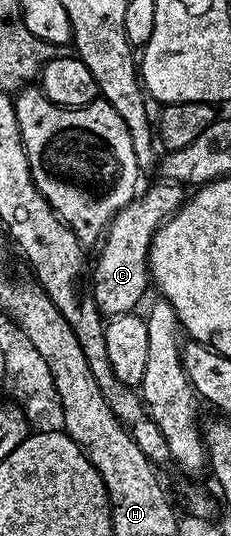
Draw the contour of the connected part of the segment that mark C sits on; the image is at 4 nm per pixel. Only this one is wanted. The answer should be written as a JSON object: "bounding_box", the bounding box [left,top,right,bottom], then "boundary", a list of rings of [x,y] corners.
{"bounding_box":[89,181,185,316],"boundary":[[[156,181],[156,186],[151,186],[147,191],[136,193],[129,204],[125,204],[125,208],[121,208],[121,212],[117,212],[117,216],[113,216],[113,220],[107,225],[107,233],[101,239],[101,247],[103,251],[99,254],[99,259],[94,259],[93,273],[90,275],[89,282],[93,287],[95,302],[99,305],[99,313],[104,316],[116,316],[132,313],[136,309],[134,307],[143,298],[143,293],[149,287],[149,267],[147,265],[147,257],[151,251],[151,238],[159,227],[163,225],[165,219],[178,212],[183,207],[185,201],[185,190],[180,183]]]}

